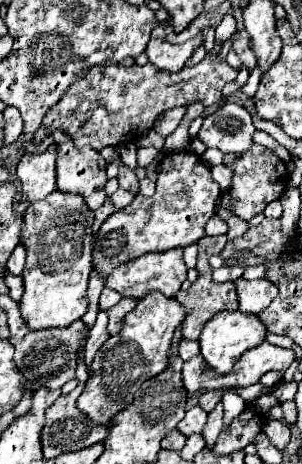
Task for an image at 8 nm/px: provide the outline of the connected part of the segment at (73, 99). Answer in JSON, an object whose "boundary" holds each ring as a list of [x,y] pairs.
{"boundary":[[[216,41],[214,49],[206,53],[206,57],[194,67],[182,67],[176,73],[158,71],[152,63],[146,65],[108,65],[108,67],[94,67],[86,77],[74,81],[58,105],[46,111],[46,117],[38,131],[34,133],[34,143],[42,143],[54,131],[62,131],[80,147],[90,145],[92,149],[102,151],[104,147],[122,147],[128,143],[136,143],[138,137],[146,135],[156,119],[174,109],[178,105],[196,103],[200,101],[204,107],[222,99],[222,87],[228,81],[234,81],[238,69],[230,67],[226,61],[220,59],[222,41]]]}

